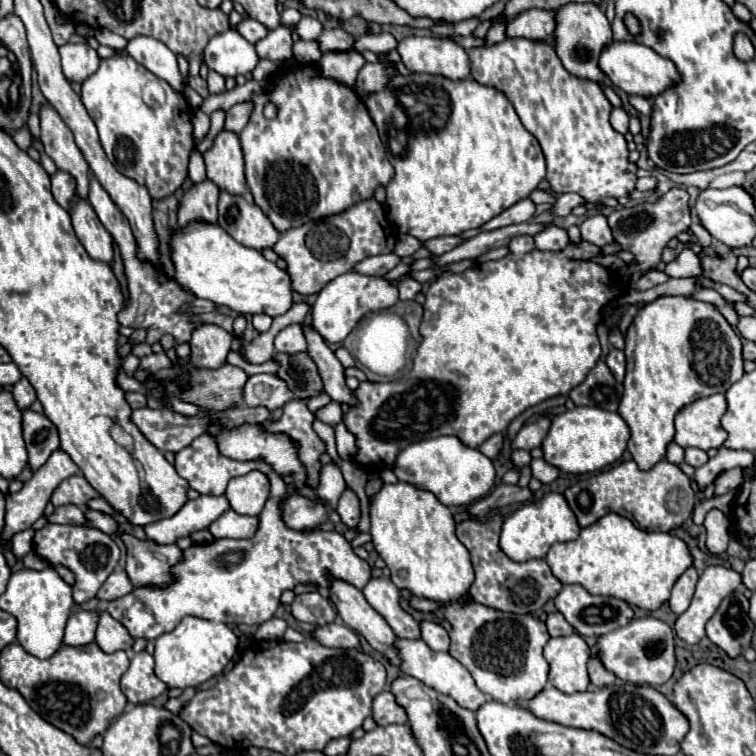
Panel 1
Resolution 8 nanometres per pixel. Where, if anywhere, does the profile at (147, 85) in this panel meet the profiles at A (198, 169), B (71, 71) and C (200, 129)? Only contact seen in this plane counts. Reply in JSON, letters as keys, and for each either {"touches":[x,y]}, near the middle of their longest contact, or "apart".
{"A":{"touches":[188,162]},"B":{"touches":[93,72]},"C":{"touches":[192,126]}}

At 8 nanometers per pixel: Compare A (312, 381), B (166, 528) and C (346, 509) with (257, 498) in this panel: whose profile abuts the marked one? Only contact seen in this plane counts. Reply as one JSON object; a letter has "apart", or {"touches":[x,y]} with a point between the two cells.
{"A":"apart","B":{"touches":[228,501]},"C":"apart"}

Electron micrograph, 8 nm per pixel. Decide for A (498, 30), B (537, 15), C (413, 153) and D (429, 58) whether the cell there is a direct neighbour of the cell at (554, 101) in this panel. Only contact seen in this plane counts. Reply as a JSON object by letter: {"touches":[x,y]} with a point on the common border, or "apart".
{"A":{"touches":[496,42]},"B":{"touches":[529,38]},"C":{"touches":[518,118]},"D":{"touches":[469,63]}}

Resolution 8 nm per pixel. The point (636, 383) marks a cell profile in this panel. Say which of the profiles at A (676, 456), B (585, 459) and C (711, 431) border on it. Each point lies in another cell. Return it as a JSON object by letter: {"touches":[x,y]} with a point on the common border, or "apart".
{"A":{"touches":[666,449]},"B":{"touches":[628,427]},"C":{"touches":[686,406]}}

